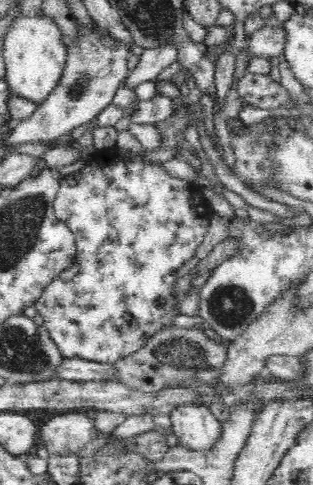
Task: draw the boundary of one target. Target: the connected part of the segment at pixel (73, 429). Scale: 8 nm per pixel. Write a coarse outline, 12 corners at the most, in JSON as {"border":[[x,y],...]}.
{"border":[[86,412],[58,414],[37,437],[50,456],[78,454],[95,438]]}

